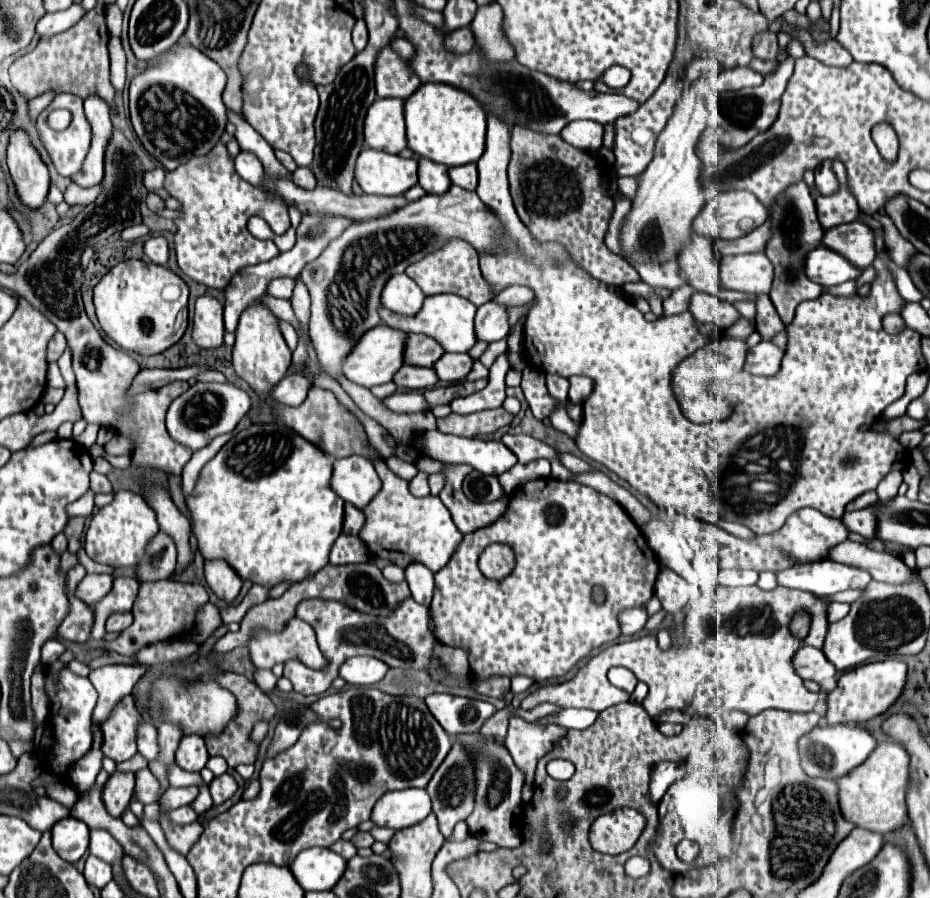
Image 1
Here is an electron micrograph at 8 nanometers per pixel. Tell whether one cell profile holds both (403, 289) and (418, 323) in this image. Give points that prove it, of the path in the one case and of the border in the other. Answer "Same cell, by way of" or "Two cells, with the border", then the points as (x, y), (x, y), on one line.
Two cells, with the border (382, 307), (386, 307), (389, 311), (395, 312), (396, 314), (401, 314), (402, 316), (416, 316), (418, 312), (422, 311), (424, 300), (427, 297)

